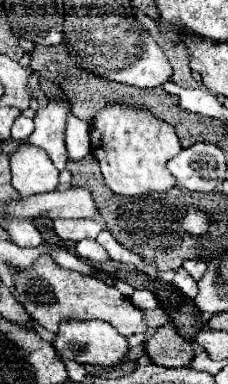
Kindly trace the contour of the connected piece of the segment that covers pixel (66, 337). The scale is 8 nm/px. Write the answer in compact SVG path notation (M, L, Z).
M64 319L56 331L56 337L52 341L56 353L66 361L78 361L78 363L88 363L88 365L102 365L102 367L110 367L116 365L118 361L124 359L128 343L126 337L122 337L110 323L104 321L96 321L96 319Z

